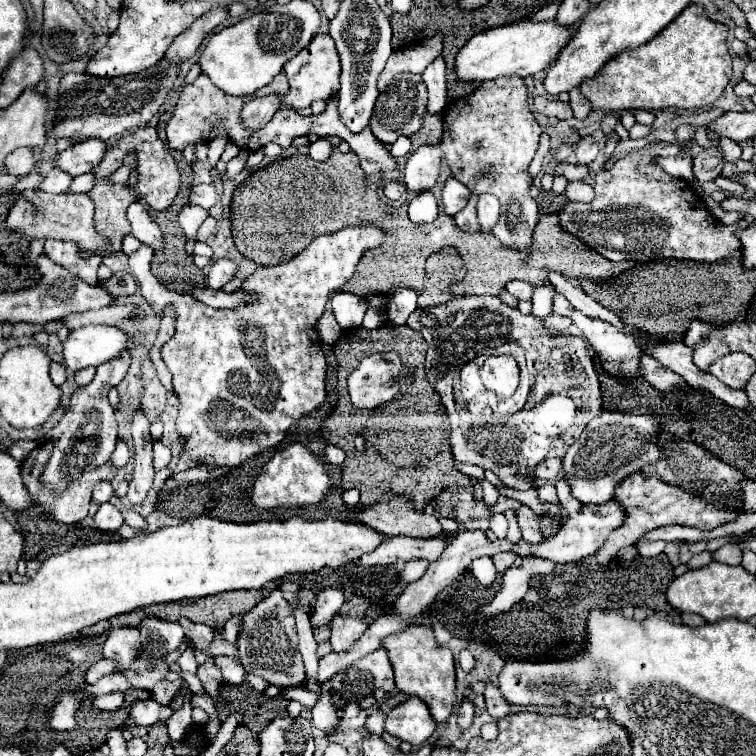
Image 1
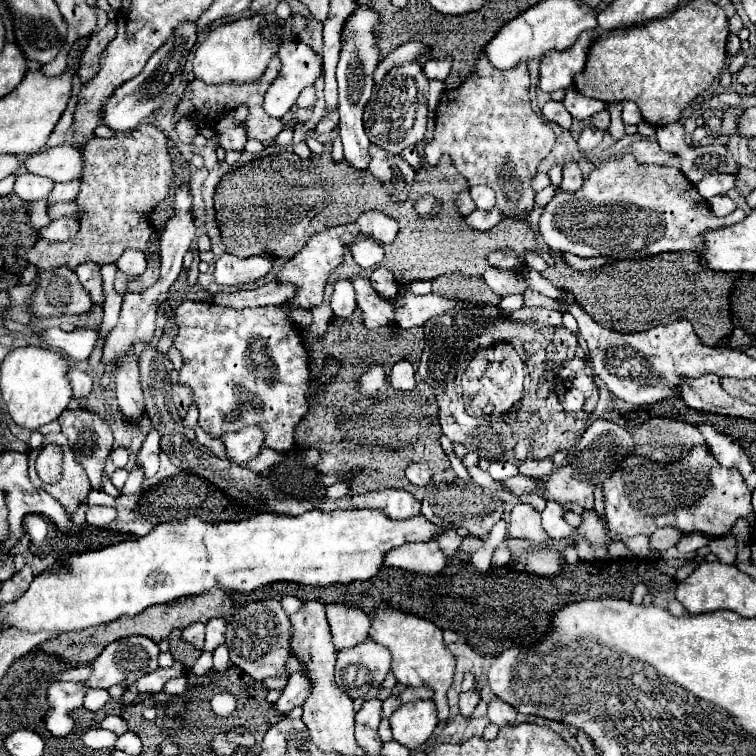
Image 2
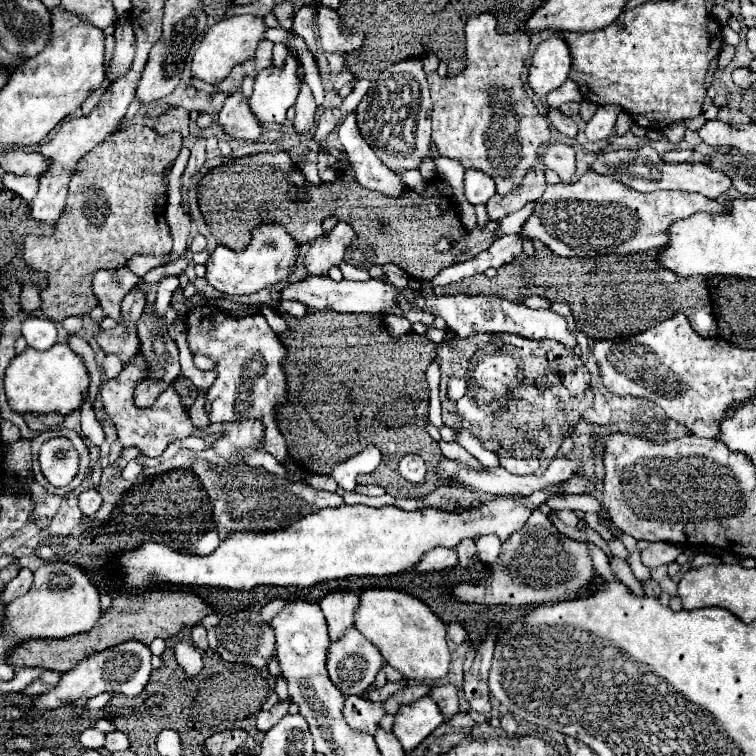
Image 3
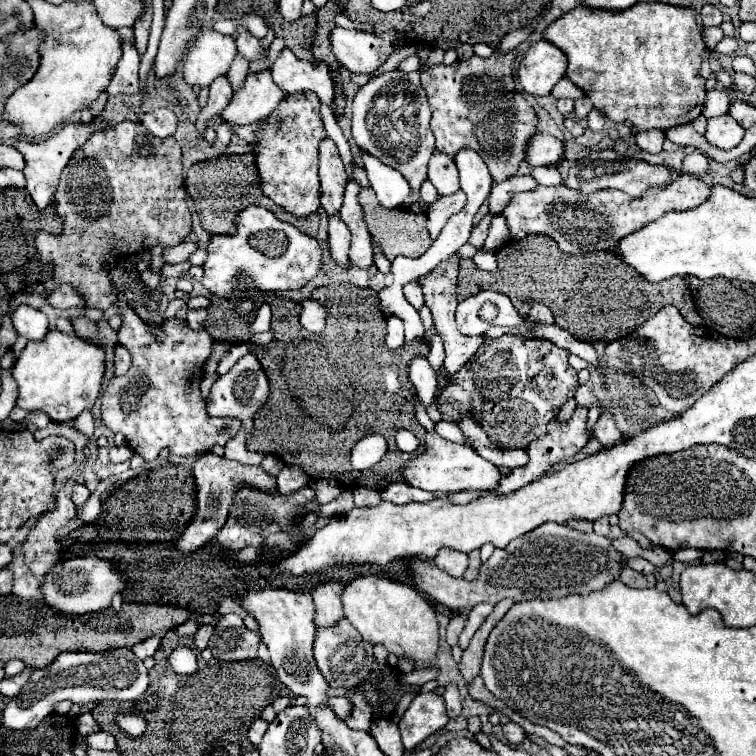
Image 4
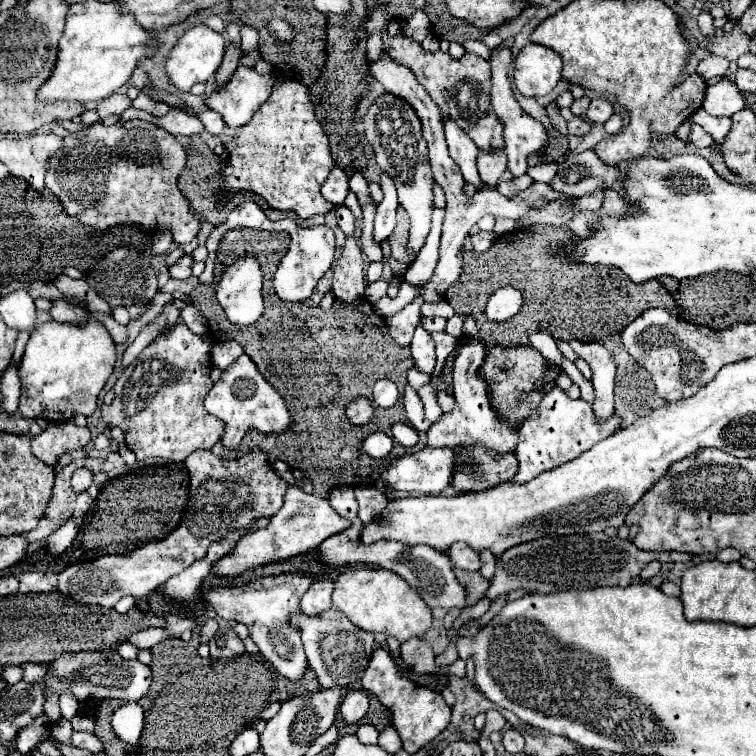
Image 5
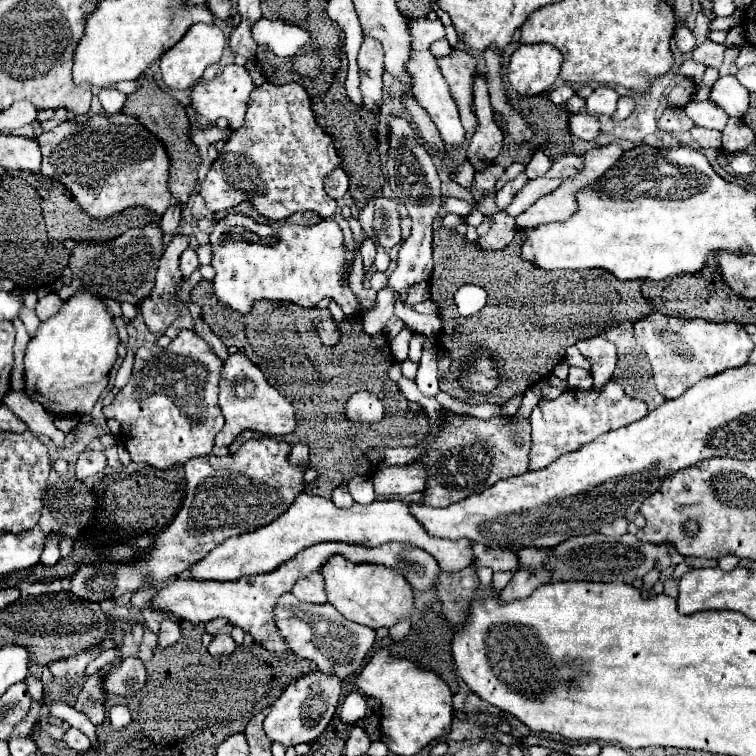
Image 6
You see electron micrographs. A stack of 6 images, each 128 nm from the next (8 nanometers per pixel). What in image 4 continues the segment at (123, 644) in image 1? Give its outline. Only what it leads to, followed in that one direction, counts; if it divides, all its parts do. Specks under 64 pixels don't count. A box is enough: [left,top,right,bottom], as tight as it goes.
[2,648,148,730]

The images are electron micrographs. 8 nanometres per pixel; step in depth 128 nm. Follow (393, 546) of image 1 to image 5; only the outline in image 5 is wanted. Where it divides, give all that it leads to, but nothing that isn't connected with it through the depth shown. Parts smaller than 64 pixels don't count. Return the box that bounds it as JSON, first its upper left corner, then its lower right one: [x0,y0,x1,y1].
[446,542,480,570]

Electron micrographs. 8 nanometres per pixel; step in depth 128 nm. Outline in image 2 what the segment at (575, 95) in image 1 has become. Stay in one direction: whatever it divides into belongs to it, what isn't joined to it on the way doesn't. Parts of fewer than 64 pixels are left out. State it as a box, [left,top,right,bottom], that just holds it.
[564,88,608,120]

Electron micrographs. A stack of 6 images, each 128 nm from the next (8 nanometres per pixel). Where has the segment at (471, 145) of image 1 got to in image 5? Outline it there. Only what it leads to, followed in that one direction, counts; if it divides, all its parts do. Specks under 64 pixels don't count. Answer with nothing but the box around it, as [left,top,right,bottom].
[366,6,504,152]

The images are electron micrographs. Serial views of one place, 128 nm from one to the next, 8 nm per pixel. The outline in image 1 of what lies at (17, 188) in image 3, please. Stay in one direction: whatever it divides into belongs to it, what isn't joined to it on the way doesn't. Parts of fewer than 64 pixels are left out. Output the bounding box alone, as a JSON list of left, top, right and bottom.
[38,168,74,194]

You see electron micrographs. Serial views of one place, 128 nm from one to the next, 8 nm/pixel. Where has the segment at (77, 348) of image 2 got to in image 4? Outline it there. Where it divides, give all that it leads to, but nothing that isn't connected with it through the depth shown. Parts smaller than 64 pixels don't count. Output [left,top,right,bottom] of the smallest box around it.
[12,306,50,340]

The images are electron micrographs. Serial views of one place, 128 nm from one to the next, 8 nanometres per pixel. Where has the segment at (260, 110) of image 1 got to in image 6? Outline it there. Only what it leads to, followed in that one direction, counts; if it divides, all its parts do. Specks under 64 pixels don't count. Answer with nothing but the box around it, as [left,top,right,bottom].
[192,64,256,130]

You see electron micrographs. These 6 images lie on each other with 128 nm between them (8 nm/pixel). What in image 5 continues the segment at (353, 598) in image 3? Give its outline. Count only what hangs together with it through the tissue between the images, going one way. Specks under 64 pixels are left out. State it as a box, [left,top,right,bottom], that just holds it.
[300,580,334,616]

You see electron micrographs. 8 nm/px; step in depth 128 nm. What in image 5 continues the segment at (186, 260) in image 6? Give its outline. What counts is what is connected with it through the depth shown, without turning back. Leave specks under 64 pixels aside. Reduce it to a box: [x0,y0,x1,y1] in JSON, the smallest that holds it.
[168,254,194,280]

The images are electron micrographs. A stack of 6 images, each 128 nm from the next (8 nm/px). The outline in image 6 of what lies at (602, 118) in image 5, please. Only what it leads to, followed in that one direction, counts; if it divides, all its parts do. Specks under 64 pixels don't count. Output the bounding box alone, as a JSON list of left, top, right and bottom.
[586,86,618,116]

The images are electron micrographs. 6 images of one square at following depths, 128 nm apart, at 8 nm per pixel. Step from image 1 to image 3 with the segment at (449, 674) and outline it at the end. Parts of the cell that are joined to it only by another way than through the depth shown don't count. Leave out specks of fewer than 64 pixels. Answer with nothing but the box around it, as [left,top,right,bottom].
[356,590,476,730]

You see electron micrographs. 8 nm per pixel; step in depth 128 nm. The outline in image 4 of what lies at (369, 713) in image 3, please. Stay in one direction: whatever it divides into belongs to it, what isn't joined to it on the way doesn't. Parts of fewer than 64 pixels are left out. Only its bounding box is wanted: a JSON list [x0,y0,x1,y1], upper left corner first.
[328,698,352,720]

